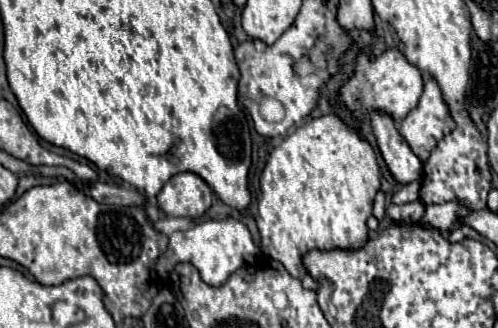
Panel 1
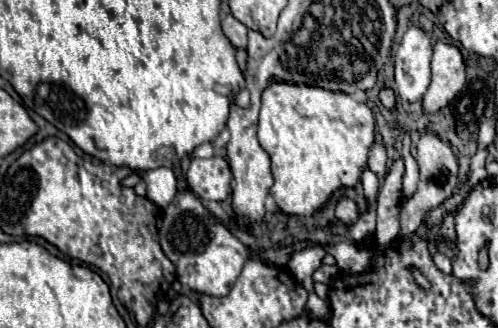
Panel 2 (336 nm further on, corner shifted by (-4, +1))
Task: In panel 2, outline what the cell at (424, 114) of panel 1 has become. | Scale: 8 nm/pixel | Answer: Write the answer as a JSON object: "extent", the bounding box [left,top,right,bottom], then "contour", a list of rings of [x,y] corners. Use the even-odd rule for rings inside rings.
{"extent":[422,43,466,113],"contour":[[[436,43],[432,57],[432,81],[422,97],[422,107],[426,113],[436,113],[444,109],[466,83],[466,65],[458,47]]]}

